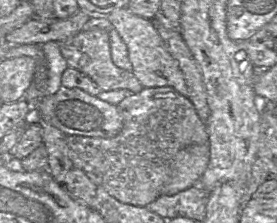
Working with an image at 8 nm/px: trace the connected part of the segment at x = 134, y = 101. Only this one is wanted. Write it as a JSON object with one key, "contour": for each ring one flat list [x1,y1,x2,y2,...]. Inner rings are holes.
{"contour":[[144,87,139,93,124,98,117,106,123,120,120,133,112,138,66,135,68,156,74,168,82,169,92,182,120,202,146,207,161,196,162,189,171,178,176,154,190,145,209,144,209,133,193,103,173,87]]}

